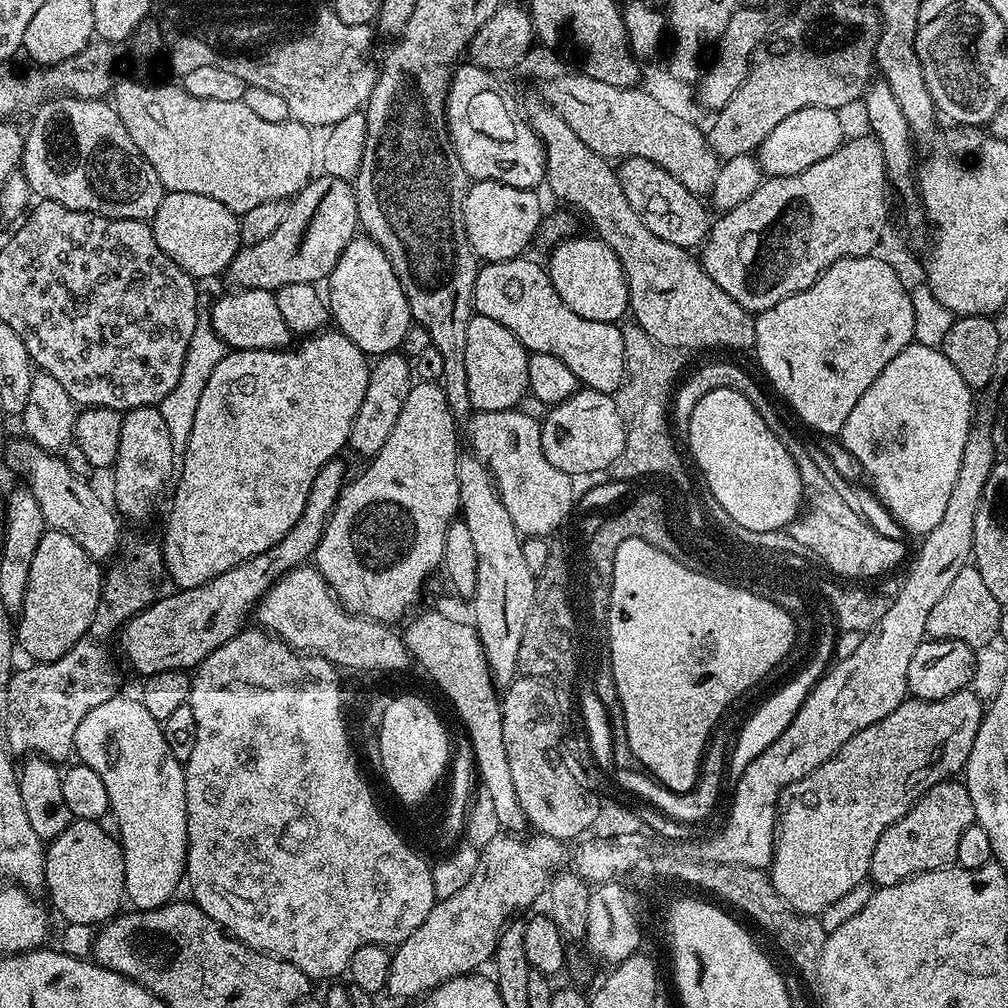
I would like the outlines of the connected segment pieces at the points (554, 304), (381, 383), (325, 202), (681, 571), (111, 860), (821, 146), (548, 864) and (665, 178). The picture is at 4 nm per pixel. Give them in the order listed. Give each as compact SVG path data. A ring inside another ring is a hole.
M528 259L485 263L476 273L473 309L479 315L494 318L494 322L506 326L506 330L510 330L529 353L554 354L554 358L562 358L562 362L574 370L583 387L615 394L624 381L621 325L594 322L582 318L582 314L574 314L574 310L558 298L558 290L554 290L554 282L550 282L547 267Z
M403 351L387 352L384 356L375 357L374 363L368 369L366 395L362 398L362 406L358 406L358 414L348 435L347 447L353 448L363 458L376 456L378 450L386 446L386 438L390 438L390 430L394 430L398 414L402 414L406 394L410 394L413 383L414 368Z
M323 174L308 181L308 185L288 204L286 219L282 226L270 234L270 238L257 244L246 244L237 252L235 258L228 263L226 276L233 280L237 289L253 288L275 292L282 286L290 286L294 282L306 282L319 285L327 281L334 270L342 250L357 235L358 217L356 215L356 189L349 181Z
M641 540L624 544L623 550L617 550L610 573L612 587L608 594L608 654L611 657L614 682L618 686L618 698L622 698L622 714L626 714L626 735L630 738L633 761L641 769L647 770L653 780L665 784L670 790L691 792L700 774L700 763L708 747L709 737L725 715L723 712L727 710L728 704L734 703L747 688L754 687L763 676L770 675L778 666L780 668L797 640L796 624L791 616L793 613L782 604L775 604L774 601L765 600L761 596L751 595L745 589L724 587L722 582L709 579L703 570L695 572L694 569L687 568L682 561L683 559L650 546L650 542Z
M73 819L62 834L47 841L44 850L44 888L52 899L51 907L61 916L61 921L70 924L91 924L99 926L108 923L113 916L121 911L125 903L124 883L126 882L126 862L124 852L116 836L106 834L95 820Z
M810 106L794 110L790 118L782 118L782 122L778 122L778 126L774 126L774 130L770 130L770 134L766 134L766 138L760 143L758 159L761 173L768 176L798 174L814 166L814 162L834 154L834 150L838 150L846 139L840 116L837 109Z
M498 830L486 844L480 848L478 867L474 870L474 878L468 883L467 889L480 895L481 902L464 902L459 897L439 900L427 914L425 921L417 930L410 934L395 947L392 952L390 976L387 978L386 990L388 994L406 998L430 992L437 985L459 975L469 975L477 971L484 962L491 961L495 955L498 938L509 920L504 916L504 908L512 908L516 913L524 910L527 904L534 903L545 895L548 884L553 876L563 871L569 864L571 848L565 841L550 838L549 835L535 833L533 840L518 840L515 833Z
M637 156L625 157L617 167L617 176L622 194L626 194L626 202L634 206L638 218L642 218L651 232L662 238L662 242L674 242L674 246L679 248L696 250L708 239L709 209L706 204L704 209L704 204L700 201L703 199L697 193L686 190L686 186L682 186L678 178L666 173L666 170L649 159Z

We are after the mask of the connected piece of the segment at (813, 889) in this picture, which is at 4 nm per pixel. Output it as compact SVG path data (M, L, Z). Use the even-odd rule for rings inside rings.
M971 687L963 688L961 692L955 692L941 700L905 698L898 706L898 710L894 710L894 714L886 714L882 722L874 722L874 726L866 726L866 730L854 734L854 738L850 738L850 742L843 744L829 760L822 762L818 770L810 770L806 778L782 789L778 797L779 816L776 822L776 843L772 849L770 877L774 891L793 910L804 916L819 917L820 913L826 910L826 906L830 906L830 902L836 902L838 898L842 898L842 894L848 894L850 890L854 890L854 886L865 883L869 879L868 871L870 870L870 858L874 854L874 846L878 846L878 838L882 838L884 831L894 822L898 822L898 818L905 816L924 797L925 792L929 792L935 784L941 784L944 780L951 780L957 774L963 773L964 763L970 758L970 746L974 746L974 738L978 734L978 726L981 718L984 717L985 710L985 705L980 704L979 698L972 691Z

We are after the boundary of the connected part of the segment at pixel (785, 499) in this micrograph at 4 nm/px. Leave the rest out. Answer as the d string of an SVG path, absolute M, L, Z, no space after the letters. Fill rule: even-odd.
M729 388L710 390L694 406L686 435L688 448L708 483L707 491L738 526L778 532L796 519L804 498L798 466L745 396Z

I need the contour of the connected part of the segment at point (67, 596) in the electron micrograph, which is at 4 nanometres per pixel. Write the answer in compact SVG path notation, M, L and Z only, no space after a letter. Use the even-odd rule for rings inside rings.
M45 531L38 551L30 562L30 582L26 582L24 607L18 613L14 640L33 661L47 662L62 658L86 634L100 601L102 568L98 561L70 534Z

